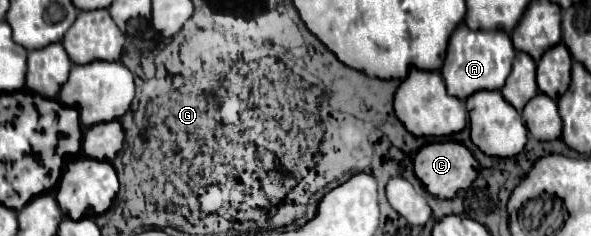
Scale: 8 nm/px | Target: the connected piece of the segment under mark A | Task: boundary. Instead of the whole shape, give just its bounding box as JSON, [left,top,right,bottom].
[440,24,514,100]

